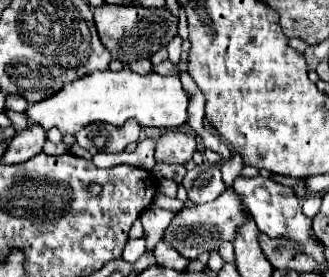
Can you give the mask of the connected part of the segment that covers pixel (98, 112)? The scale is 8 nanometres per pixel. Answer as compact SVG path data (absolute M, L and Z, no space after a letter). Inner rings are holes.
M123 68L119 72L93 72L85 78L69 82L51 98L31 104L27 108L27 118L35 124L45 126L45 130L57 126L61 134L77 134L91 122L109 122L113 126L123 126L129 118L135 118L141 126L179 128L187 122L187 106L189 94L183 90L177 76L161 76L155 72L141 76L131 72L129 68Z

